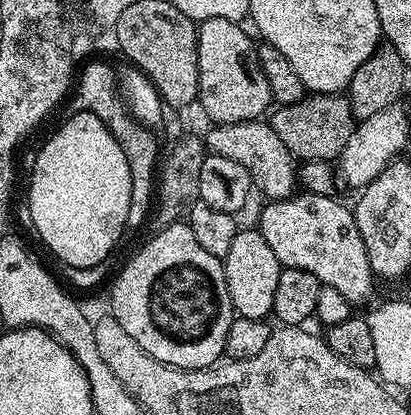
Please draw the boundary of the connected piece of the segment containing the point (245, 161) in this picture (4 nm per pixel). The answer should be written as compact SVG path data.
M270 121L234 122L233 124L215 124L205 134L205 146L212 154L229 156L249 172L251 185L264 194L264 199L278 200L290 198L297 190L297 159L281 144L277 132L273 132Z

